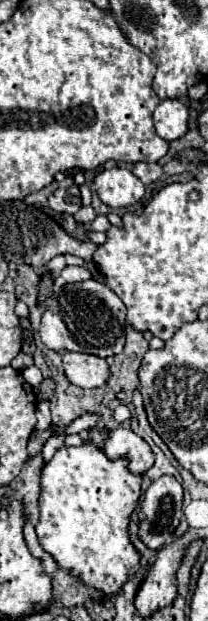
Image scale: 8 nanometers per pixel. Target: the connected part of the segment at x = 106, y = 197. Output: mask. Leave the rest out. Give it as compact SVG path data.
M111 168L99 172L93 180L93 188L99 198L111 208L131 206L145 194L143 182L127 168Z

